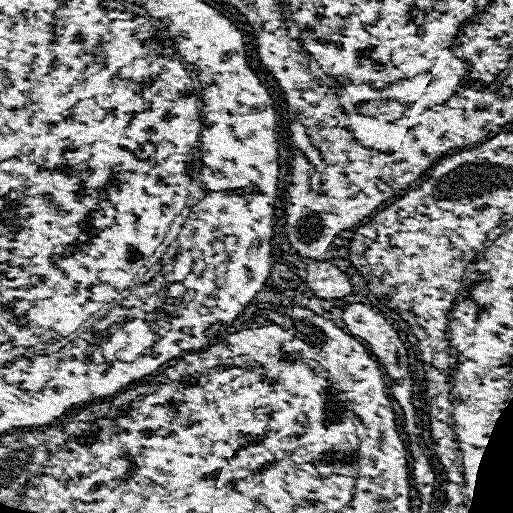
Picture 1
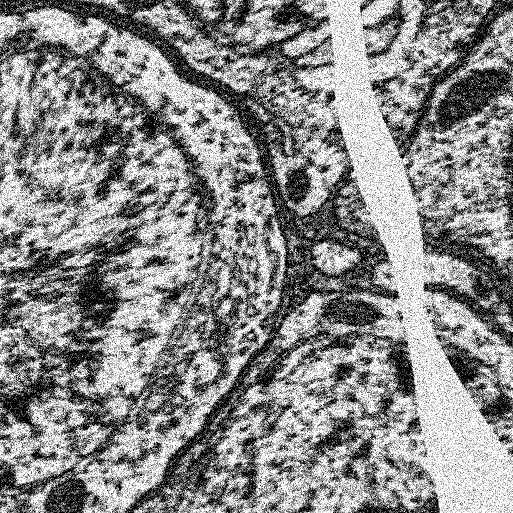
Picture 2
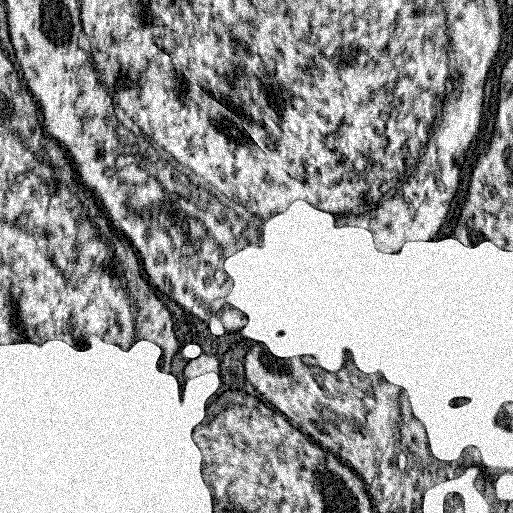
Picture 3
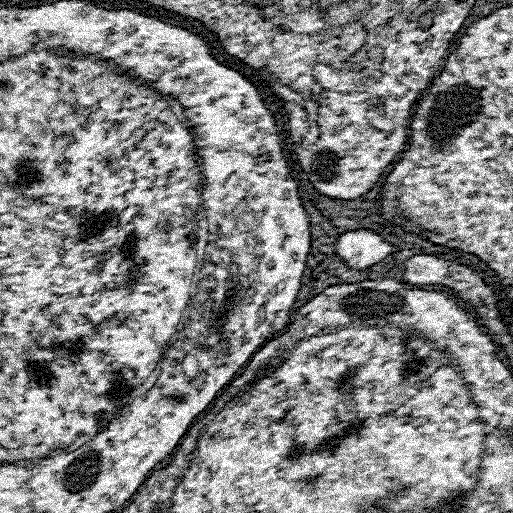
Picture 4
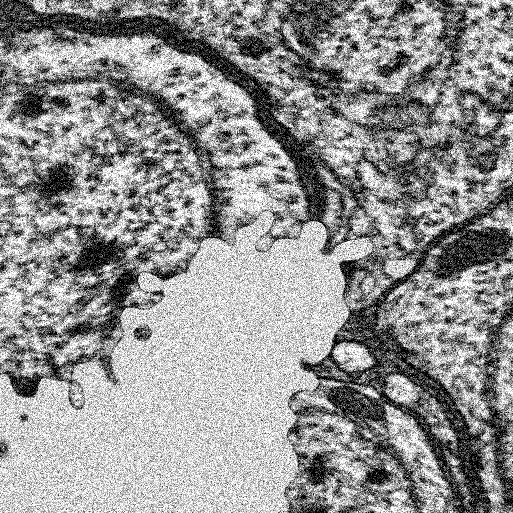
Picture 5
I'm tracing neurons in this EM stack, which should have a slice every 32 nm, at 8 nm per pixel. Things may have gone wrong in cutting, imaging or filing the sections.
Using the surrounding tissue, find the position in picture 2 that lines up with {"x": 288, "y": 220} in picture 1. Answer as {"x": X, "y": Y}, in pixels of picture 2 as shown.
{"x": 281, "y": 189}

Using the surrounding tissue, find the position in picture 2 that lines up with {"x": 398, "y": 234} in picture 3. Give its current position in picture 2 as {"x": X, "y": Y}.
{"x": 166, "y": 83}

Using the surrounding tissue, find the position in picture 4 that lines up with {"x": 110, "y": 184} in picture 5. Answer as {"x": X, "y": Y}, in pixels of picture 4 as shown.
{"x": 82, "y": 161}

